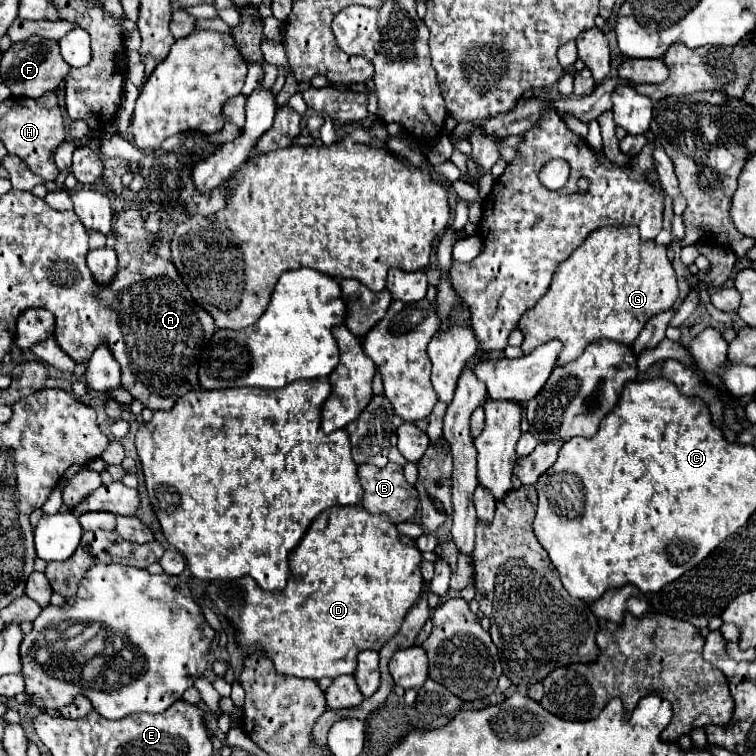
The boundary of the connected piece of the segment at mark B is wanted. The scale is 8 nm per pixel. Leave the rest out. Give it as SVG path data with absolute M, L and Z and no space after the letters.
M392 462L384 468L372 464L358 466L358 478L364 488L362 506L368 512L386 512L396 524L414 516L418 508L418 492L406 482L402 466Z

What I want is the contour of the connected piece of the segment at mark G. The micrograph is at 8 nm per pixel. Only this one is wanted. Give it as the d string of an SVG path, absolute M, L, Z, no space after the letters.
M636 226L598 228L558 266L550 290L538 306L520 318L518 328L524 334L522 350L528 354L550 340L560 340L564 348L558 364L566 364L600 338L632 346L644 324L662 310L670 310L676 300L678 284L666 256L666 246L658 246L654 240L642 242Z

